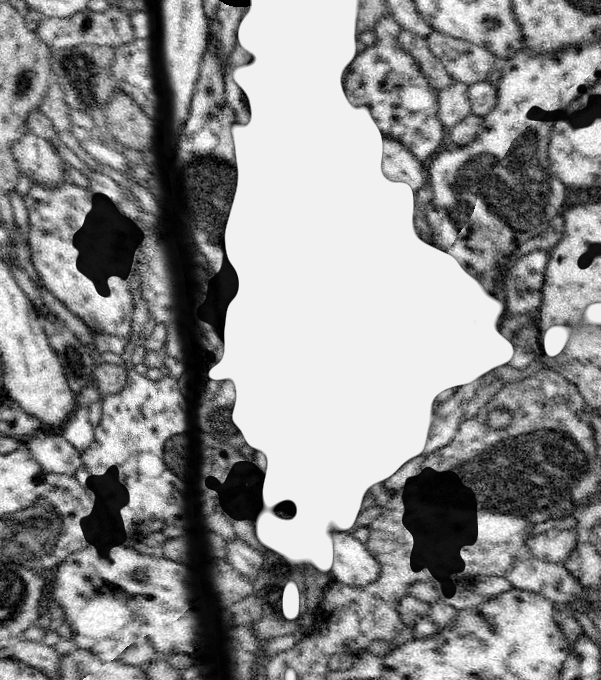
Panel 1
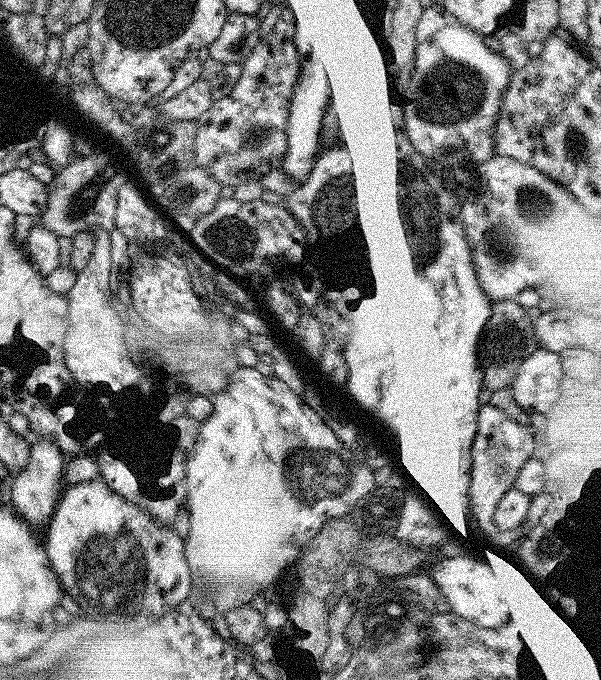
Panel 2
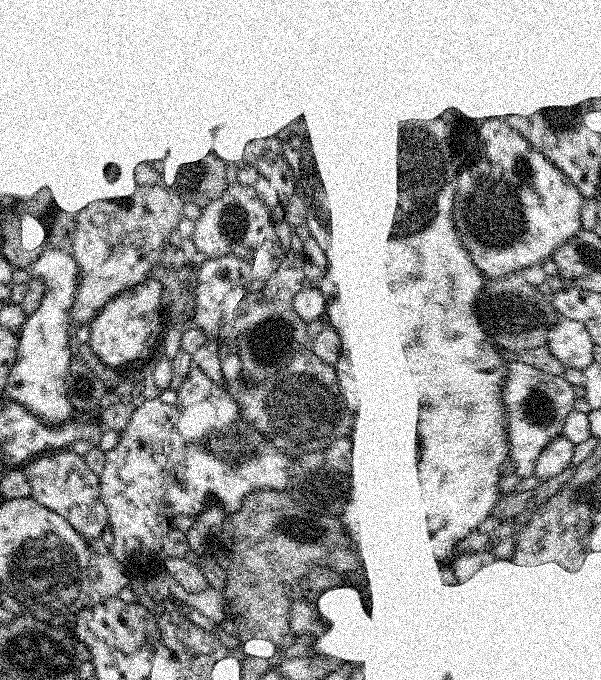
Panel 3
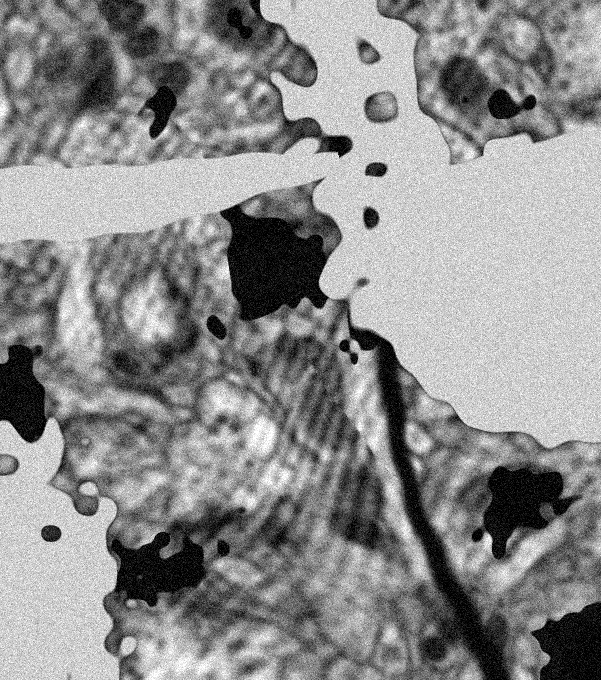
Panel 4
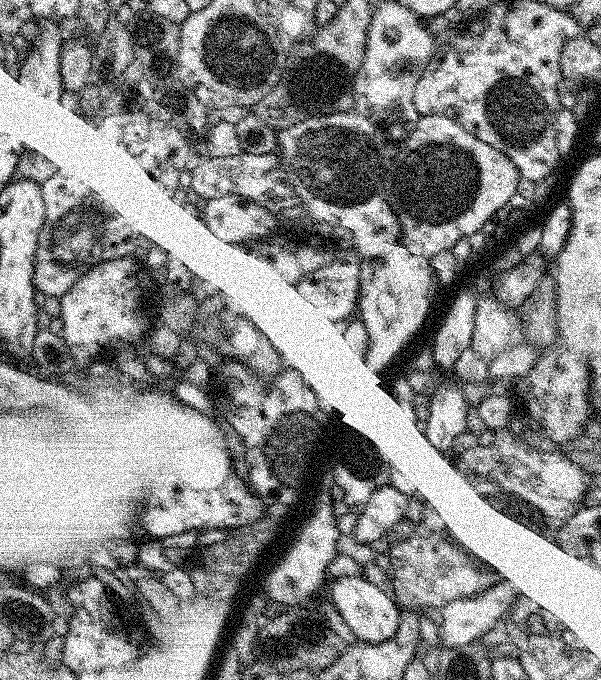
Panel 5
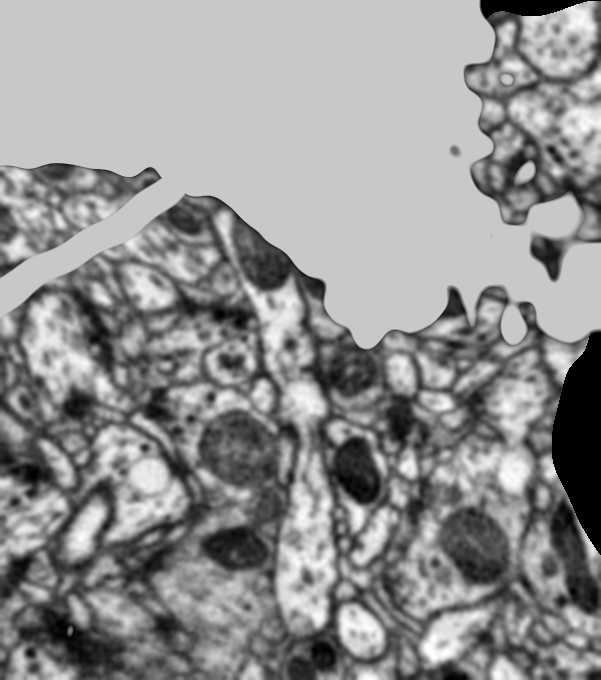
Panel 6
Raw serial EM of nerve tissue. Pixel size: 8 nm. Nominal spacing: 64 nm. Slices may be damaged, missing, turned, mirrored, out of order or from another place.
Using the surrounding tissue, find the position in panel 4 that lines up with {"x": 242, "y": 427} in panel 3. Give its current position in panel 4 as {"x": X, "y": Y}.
{"x": 299, "y": 437}

